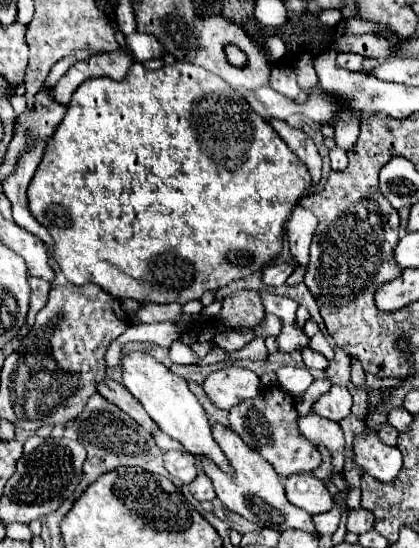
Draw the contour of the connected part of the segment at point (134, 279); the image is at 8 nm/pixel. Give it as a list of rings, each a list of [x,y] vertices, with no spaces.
[[[134,62],[124,80],[116,82],[112,78],[90,78],[80,84],[80,90],[72,96],[68,104],[68,112],[54,136],[48,140],[44,148],[42,162],[28,186],[28,202],[32,216],[48,228],[52,234],[56,248],[54,260],[60,270],[72,284],[88,284],[94,282],[102,286],[114,298],[132,298],[138,302],[178,302],[186,304],[190,300],[200,300],[206,292],[216,292],[226,284],[248,278],[256,270],[270,264],[282,250],[282,232],[284,222],[298,204],[300,198],[312,192],[312,178],[308,168],[296,154],[284,144],[284,140],[274,132],[272,126],[264,118],[260,118],[248,102],[244,102],[244,90],[228,86],[216,74],[204,70],[202,66],[194,66],[188,62],[166,64],[160,70],[146,70],[142,64]]]

